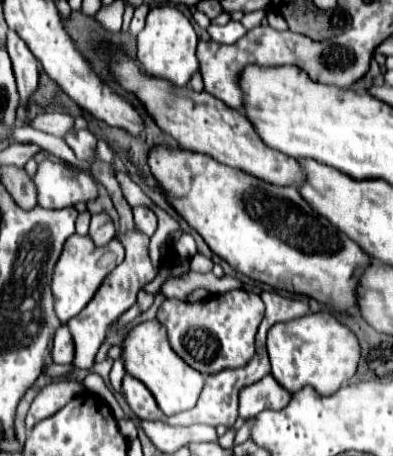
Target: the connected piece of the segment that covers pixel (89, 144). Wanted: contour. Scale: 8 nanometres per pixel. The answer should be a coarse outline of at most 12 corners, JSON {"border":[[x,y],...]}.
{"border":[[70,129],[64,141],[80,161],[96,161],[98,139]]}

